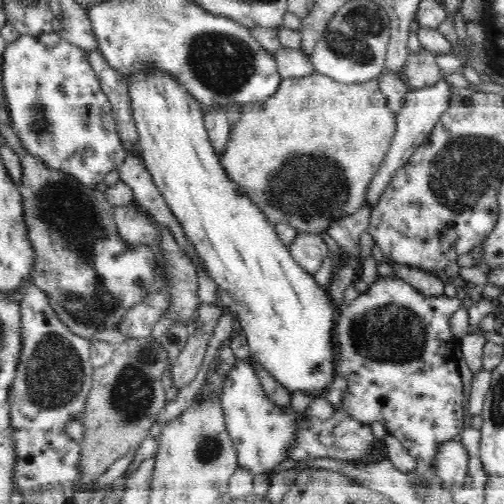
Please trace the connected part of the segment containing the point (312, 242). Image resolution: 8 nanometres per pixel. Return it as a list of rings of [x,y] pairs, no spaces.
[[[296,234],[288,248],[296,263],[311,274],[318,272],[328,258],[328,246],[320,235]]]

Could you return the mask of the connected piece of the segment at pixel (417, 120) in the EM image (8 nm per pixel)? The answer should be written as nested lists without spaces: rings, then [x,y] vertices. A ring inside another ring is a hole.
[[[444,79],[438,80],[436,84],[432,86],[426,86],[424,89],[416,88],[409,89],[406,94],[404,106],[396,116],[396,128],[395,135],[393,136],[388,154],[382,160],[380,168],[376,170],[374,178],[372,178],[372,184],[368,186],[368,192],[366,192],[366,205],[373,206],[379,201],[380,195],[384,192],[384,189],[388,186],[391,178],[396,174],[399,168],[402,168],[410,156],[414,154],[414,151],[428,138],[428,134],[434,129],[434,126],[438,123],[438,120],[444,114],[444,111],[449,107],[450,98],[452,93],[450,87]]]

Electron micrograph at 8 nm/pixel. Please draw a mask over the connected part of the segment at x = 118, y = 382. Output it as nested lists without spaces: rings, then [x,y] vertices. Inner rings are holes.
[[[150,336],[128,338],[116,345],[110,362],[94,369],[92,390],[79,418],[84,425],[83,439],[79,442],[79,489],[85,484],[96,484],[112,463],[126,454],[133,454],[148,436],[150,428],[158,422],[158,414],[169,401],[162,383],[168,364],[166,349]]]

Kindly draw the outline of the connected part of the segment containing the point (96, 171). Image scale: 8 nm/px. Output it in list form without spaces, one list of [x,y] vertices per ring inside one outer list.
[[[54,32],[20,35],[16,39],[15,42],[8,43],[8,47],[4,52],[2,83],[4,83],[4,105],[6,105],[6,109],[9,111],[9,116],[11,122],[14,124],[15,130],[18,130],[18,141],[22,141],[24,149],[26,149],[30,155],[41,158],[51,169],[59,170],[63,174],[74,177],[78,182],[81,182],[90,188],[97,188],[98,184],[106,178],[108,172],[119,170],[127,156],[127,151],[123,147],[121,138],[116,131],[114,118],[110,108],[110,101],[102,92],[100,81],[90,65],[88,52],[73,46]]]

